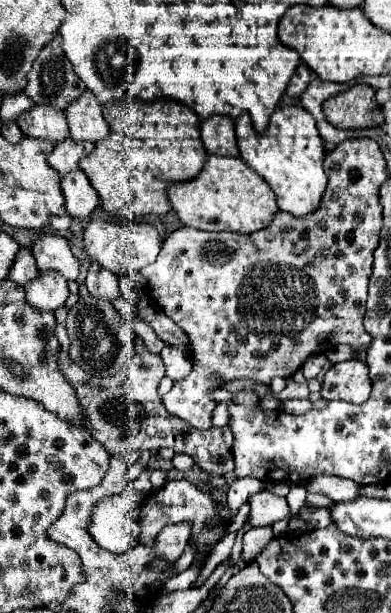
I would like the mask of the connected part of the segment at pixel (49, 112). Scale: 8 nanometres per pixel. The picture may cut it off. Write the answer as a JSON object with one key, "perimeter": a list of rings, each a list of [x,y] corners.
{"perimeter":[[[33,105],[23,111],[17,119],[23,135],[49,139],[51,143],[63,141],[69,137],[69,125],[63,109],[55,109],[51,105]]]}

